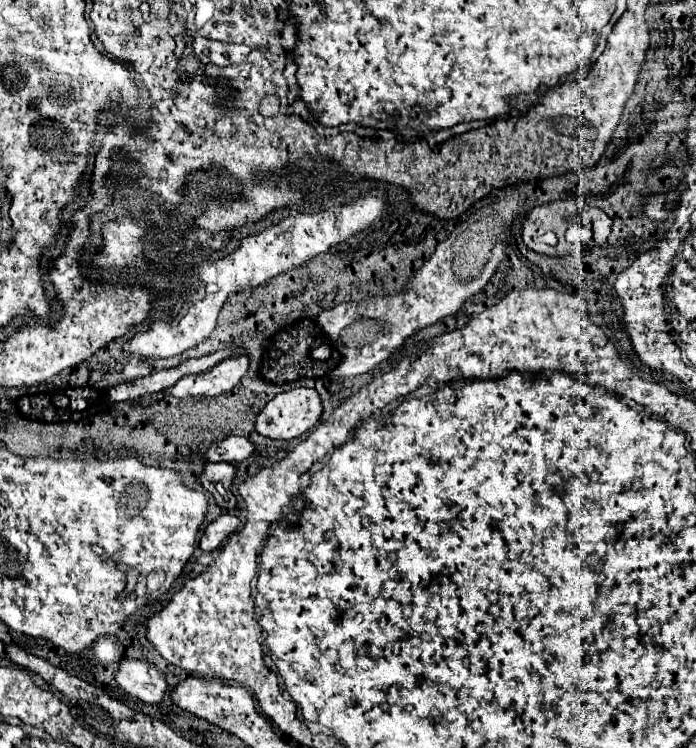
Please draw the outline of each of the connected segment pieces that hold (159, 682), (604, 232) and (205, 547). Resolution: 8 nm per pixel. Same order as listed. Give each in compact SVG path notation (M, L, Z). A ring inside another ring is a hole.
M121 659L115 675L117 685L143 703L159 703L167 693L163 673L149 661Z
M587 207L581 213L581 219L583 219L583 225L593 231L593 243L597 243L597 245L607 243L607 237L611 233L611 219L607 217L605 211L601 211L597 207Z
M229 513L217 517L213 523L207 525L207 529L199 541L201 551L215 551L221 545L221 541L225 541L239 527L239 523L241 523L239 517L233 517Z

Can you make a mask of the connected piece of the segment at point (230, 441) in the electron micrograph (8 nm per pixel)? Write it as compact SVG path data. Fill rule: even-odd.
M231 435L231 437L211 445L207 455L205 455L205 461L209 461L209 463L217 463L217 461L237 463L237 461L247 459L253 451L255 451L255 447L253 447L253 443L247 437Z

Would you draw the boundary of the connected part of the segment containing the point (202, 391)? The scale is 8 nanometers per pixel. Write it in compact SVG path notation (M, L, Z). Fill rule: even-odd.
M231 357L225 359L223 363L217 363L215 367L199 373L199 375L189 375L183 377L179 383L175 383L175 387L167 389L167 395L173 397L215 397L215 395L223 395L227 391L231 391L239 379L247 373L249 369L249 359L247 357Z

